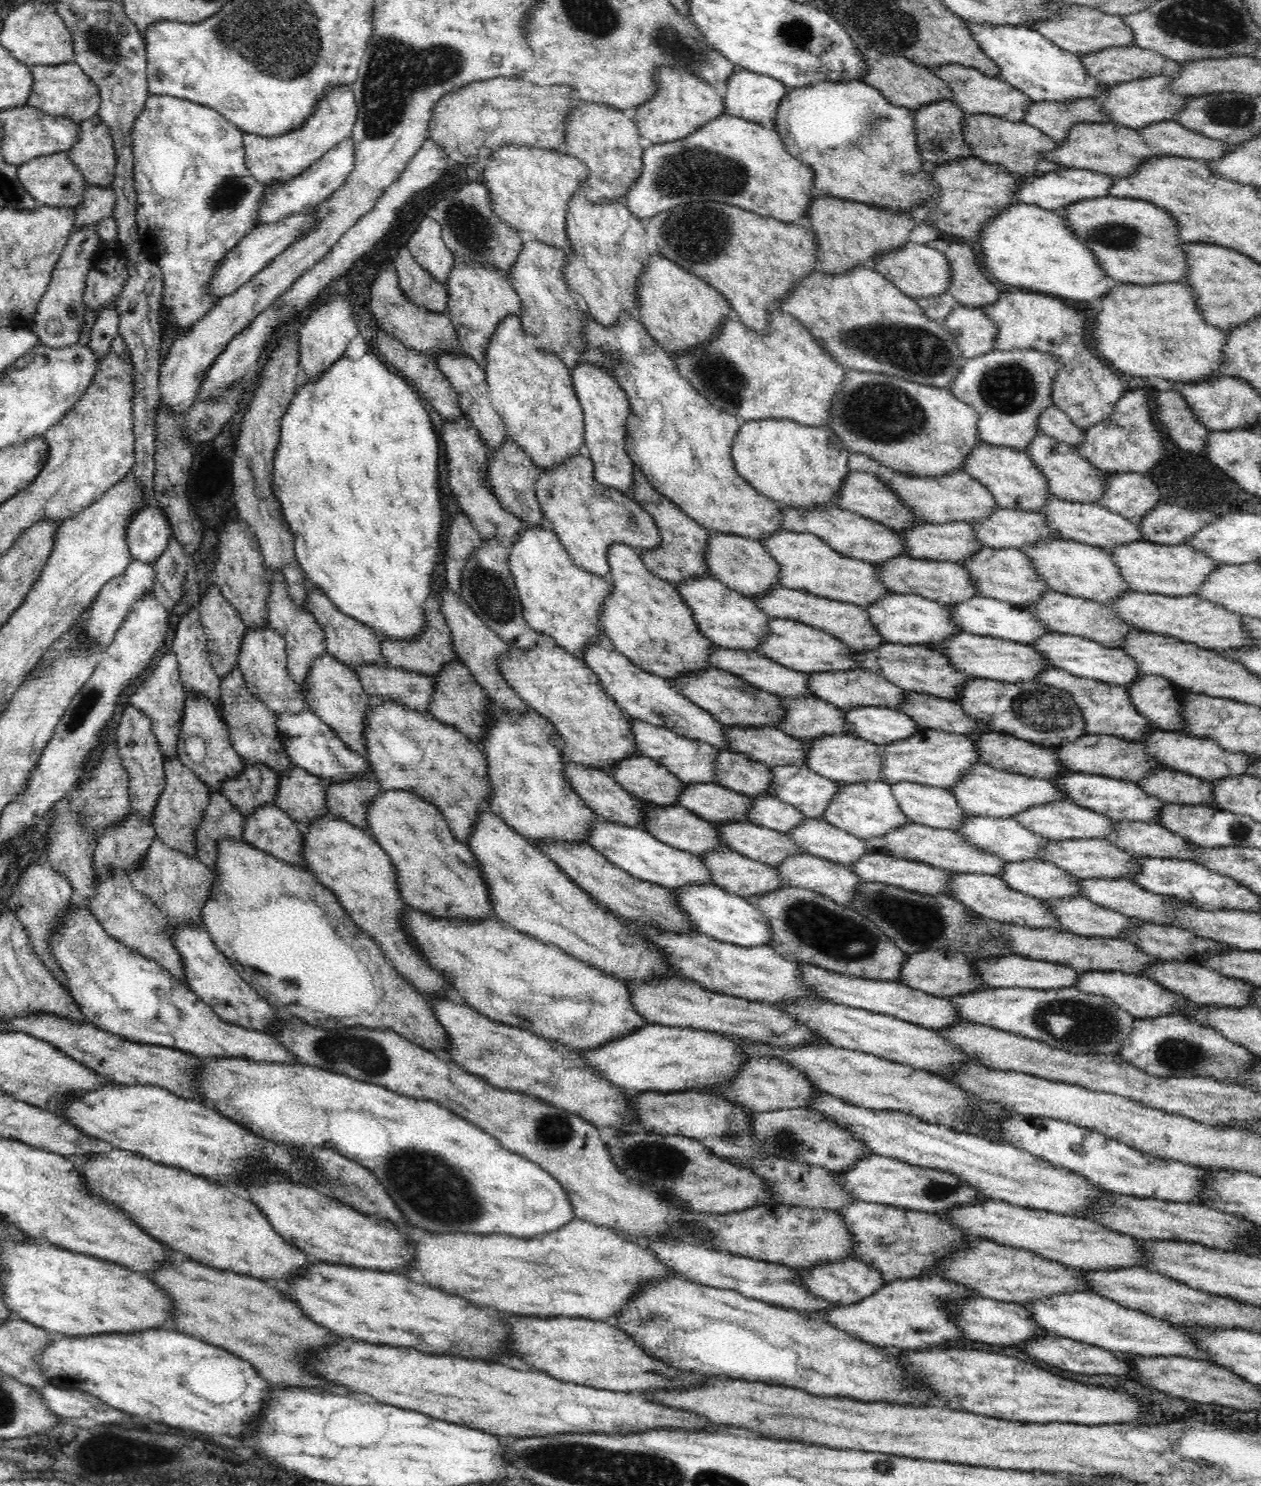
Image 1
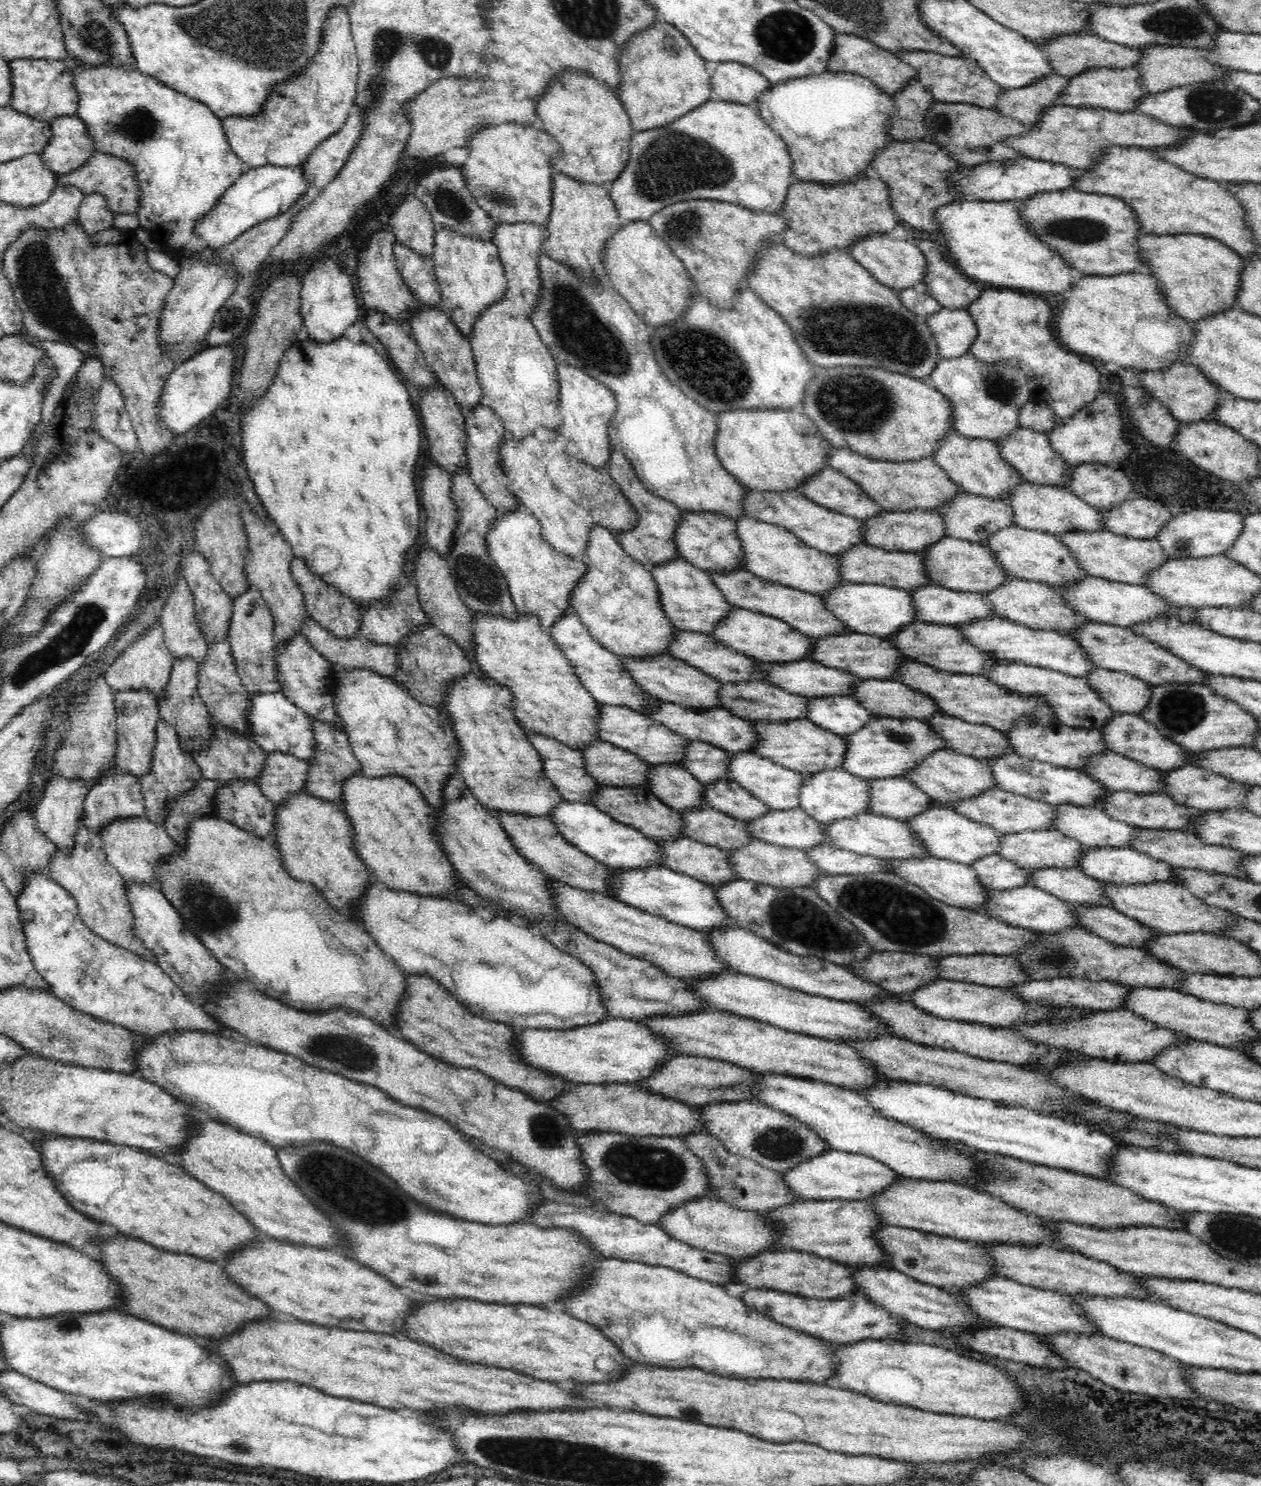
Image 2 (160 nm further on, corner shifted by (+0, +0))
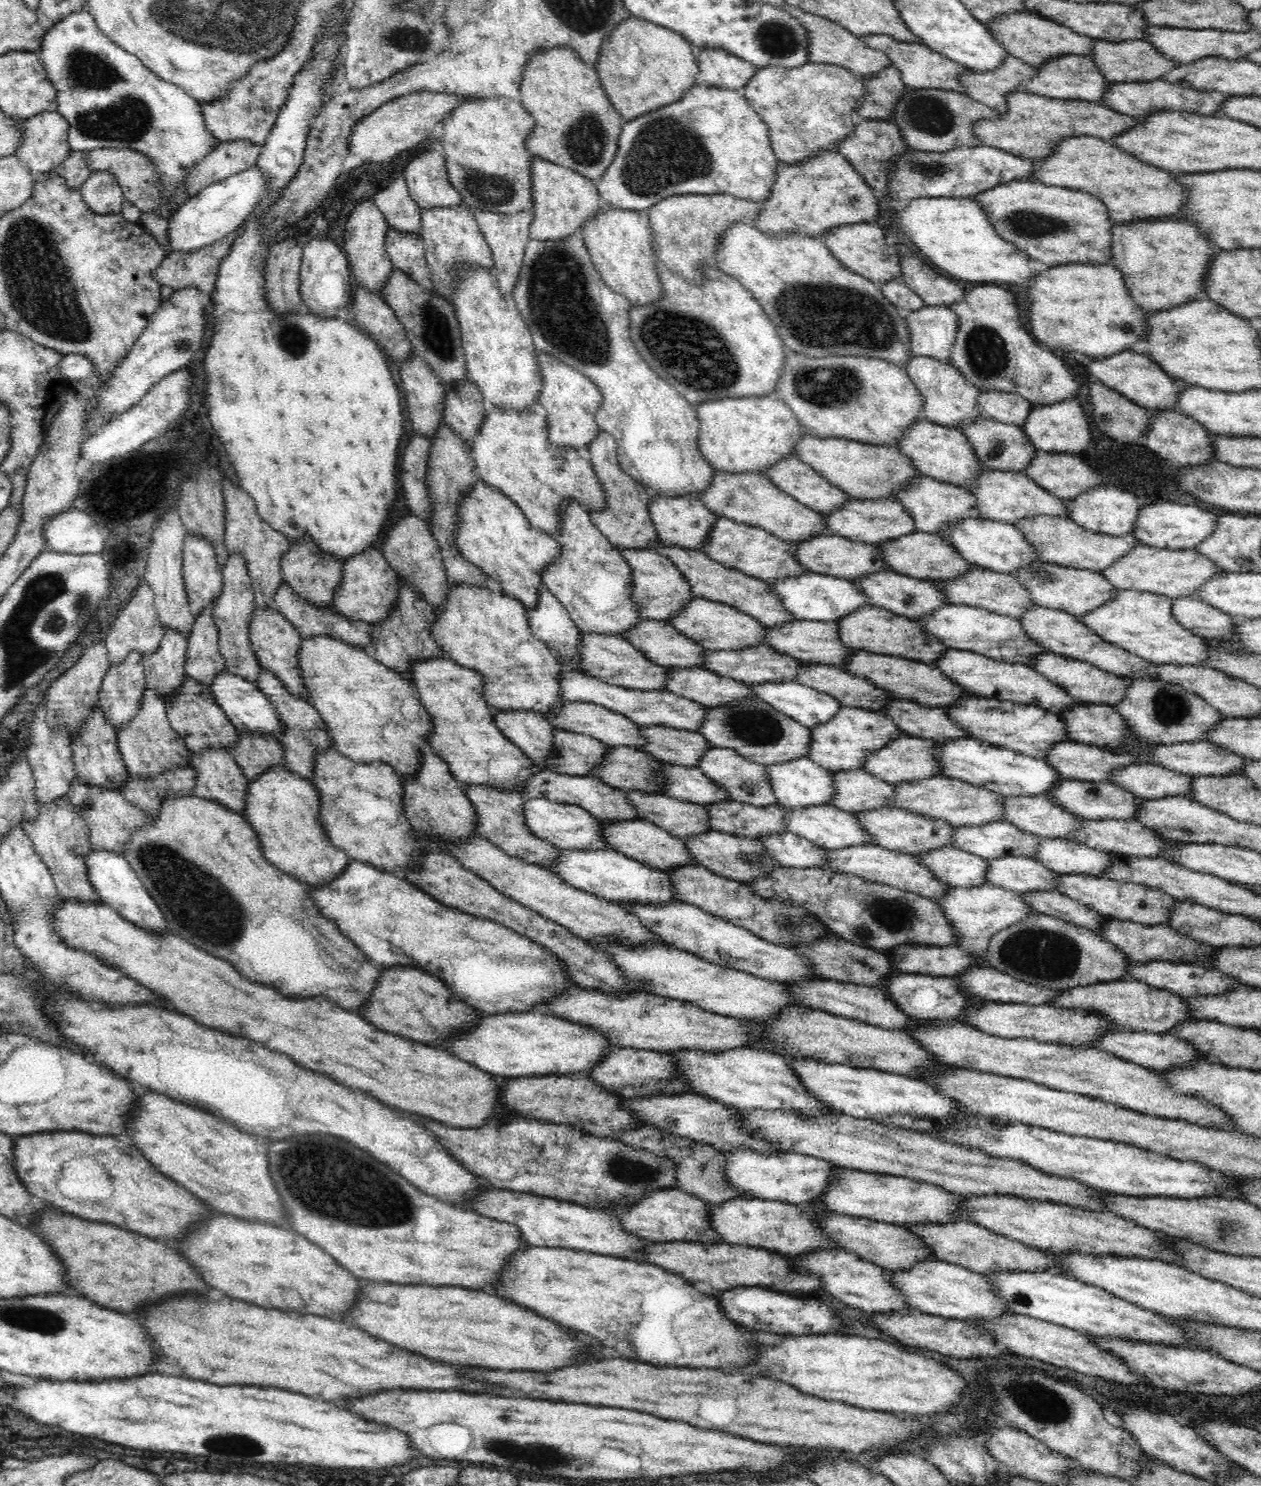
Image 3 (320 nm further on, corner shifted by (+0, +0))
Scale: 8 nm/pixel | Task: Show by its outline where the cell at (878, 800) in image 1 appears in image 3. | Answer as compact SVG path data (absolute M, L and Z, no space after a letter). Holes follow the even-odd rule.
M808 757L765 765L765 770L767 770L767 778L776 795L778 805L784 807L826 805L835 795L833 771L814 764Z

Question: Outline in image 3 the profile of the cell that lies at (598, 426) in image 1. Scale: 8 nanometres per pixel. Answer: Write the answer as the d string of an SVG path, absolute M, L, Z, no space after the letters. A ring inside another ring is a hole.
M538 350L535 353L540 375L542 375L540 405L547 411L550 442L564 448L580 449L586 453L588 446L600 434L595 415L598 408L602 408L602 393L594 382L561 362L560 359Z

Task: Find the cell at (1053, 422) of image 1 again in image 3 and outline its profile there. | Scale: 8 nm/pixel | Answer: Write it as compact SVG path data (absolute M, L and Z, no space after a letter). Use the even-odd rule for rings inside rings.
M982 391L982 394L978 394L978 407L980 407L982 415L1004 424L1022 427L1026 417L1035 406L1016 394Z

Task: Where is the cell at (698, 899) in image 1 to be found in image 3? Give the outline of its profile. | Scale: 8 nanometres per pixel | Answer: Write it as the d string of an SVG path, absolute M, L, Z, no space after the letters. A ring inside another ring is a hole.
M560 849L560 862L550 868L550 872L566 881L568 886L574 886L586 893L595 894L614 902L638 901L641 904L668 904L668 901L678 901L675 898L674 887L666 872L646 866L632 858L613 850L566 850Z

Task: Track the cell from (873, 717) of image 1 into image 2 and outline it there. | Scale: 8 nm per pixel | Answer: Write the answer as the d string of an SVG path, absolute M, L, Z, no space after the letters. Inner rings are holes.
M832 695L825 697L807 697L807 719L813 722L816 726L823 729L830 730L834 734L846 736L861 729L872 717L876 717L876 714L872 714L869 710L865 709L852 695Z

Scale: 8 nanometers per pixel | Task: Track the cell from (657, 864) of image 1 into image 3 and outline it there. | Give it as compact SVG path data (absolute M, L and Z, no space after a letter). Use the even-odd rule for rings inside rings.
M547 798L523 799L524 818L528 830L538 838L566 850L613 850L603 840L601 822L580 806L552 802Z

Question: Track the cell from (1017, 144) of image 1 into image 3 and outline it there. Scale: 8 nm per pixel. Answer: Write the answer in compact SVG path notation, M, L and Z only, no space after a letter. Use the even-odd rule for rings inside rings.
M906 87L893 110L893 123L901 130L909 148L931 153L944 152L957 146L982 145L973 133L973 124L982 117L997 119L999 113L965 94L942 89Z

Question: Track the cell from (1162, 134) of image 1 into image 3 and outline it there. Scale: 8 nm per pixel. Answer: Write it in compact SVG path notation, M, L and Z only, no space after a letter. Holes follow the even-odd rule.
M1012 91L1006 97L1007 111L997 119L982 117L973 124L973 133L982 145L993 146L1013 156L1036 160L1044 159L1053 152L1065 137L1098 137L1107 142L1139 123L1136 117L1119 113L1102 106L1099 102L1078 99L1043 97L1024 91Z

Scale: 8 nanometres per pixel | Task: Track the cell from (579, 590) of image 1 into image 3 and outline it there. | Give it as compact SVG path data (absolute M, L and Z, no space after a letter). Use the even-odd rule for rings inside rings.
M482 479L476 481L473 487L469 488L466 498L460 501L457 517L459 523L455 530L455 543L460 554L490 576L506 595L515 598L526 609L534 610L538 606L538 598L544 586L541 572L548 563L560 556L560 547L555 537L534 528L514 502Z

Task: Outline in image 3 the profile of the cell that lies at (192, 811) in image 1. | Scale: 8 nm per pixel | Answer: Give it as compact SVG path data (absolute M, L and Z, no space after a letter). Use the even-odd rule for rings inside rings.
M148 687L144 689L135 718L116 731L118 750L120 750L127 770L134 776L153 777L159 775L164 769L176 765L191 766L189 764L190 749L170 726L164 701Z

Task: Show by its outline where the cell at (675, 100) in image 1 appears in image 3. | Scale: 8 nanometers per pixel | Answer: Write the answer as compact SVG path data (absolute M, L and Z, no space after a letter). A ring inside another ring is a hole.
M633 16L622 20L607 34L600 45L600 54L594 67L605 93L625 122L682 98L697 83L695 76L699 71L694 46L680 33Z

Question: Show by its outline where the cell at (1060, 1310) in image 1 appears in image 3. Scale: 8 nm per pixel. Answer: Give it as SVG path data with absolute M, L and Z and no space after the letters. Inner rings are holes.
M938 1259L918 1261L909 1269L886 1269L893 1286L901 1290L901 1294L911 1308L923 1313L943 1316L958 1321L974 1321L976 1319L997 1319L1002 1313L1013 1313L1009 1306L1001 1300L985 1275L968 1270L962 1265L950 1264Z

